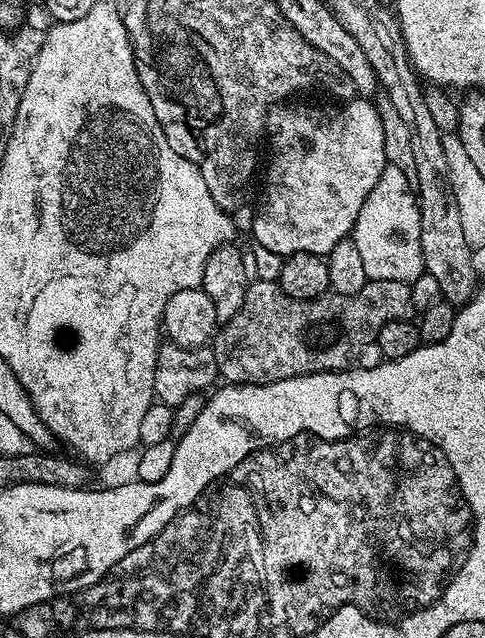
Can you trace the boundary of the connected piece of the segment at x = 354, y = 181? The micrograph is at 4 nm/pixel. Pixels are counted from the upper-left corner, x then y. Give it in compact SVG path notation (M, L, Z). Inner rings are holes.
M352 97L340 102L339 107L310 107L307 103L295 103L299 101L280 101L267 111L266 134L271 134L271 160L267 163L267 180L263 183L263 200L259 203L259 212L255 215L255 220L251 223L251 231L255 234L255 239L267 251L272 251L278 257L286 257L293 253L313 253L314 255L330 256L330 251L342 241L350 236L355 230L357 213L361 213L361 205L365 205L365 197L377 185L381 173L389 166L385 157L385 133L381 129L381 117L379 108L372 100Z

